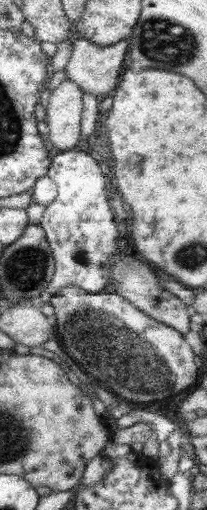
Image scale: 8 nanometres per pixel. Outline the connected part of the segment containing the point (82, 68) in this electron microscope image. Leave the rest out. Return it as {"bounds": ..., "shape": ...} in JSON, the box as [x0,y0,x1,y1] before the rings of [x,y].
{"bounds":[64,36,128,95],"shape":[[[74,36],[72,39],[72,53],[69,63],[64,71],[67,73],[67,80],[81,87],[84,93],[89,95],[111,95],[117,87],[119,76],[123,71],[123,61],[127,55],[128,44],[125,40],[116,42],[115,45],[100,47],[91,43],[86,38]]]}

